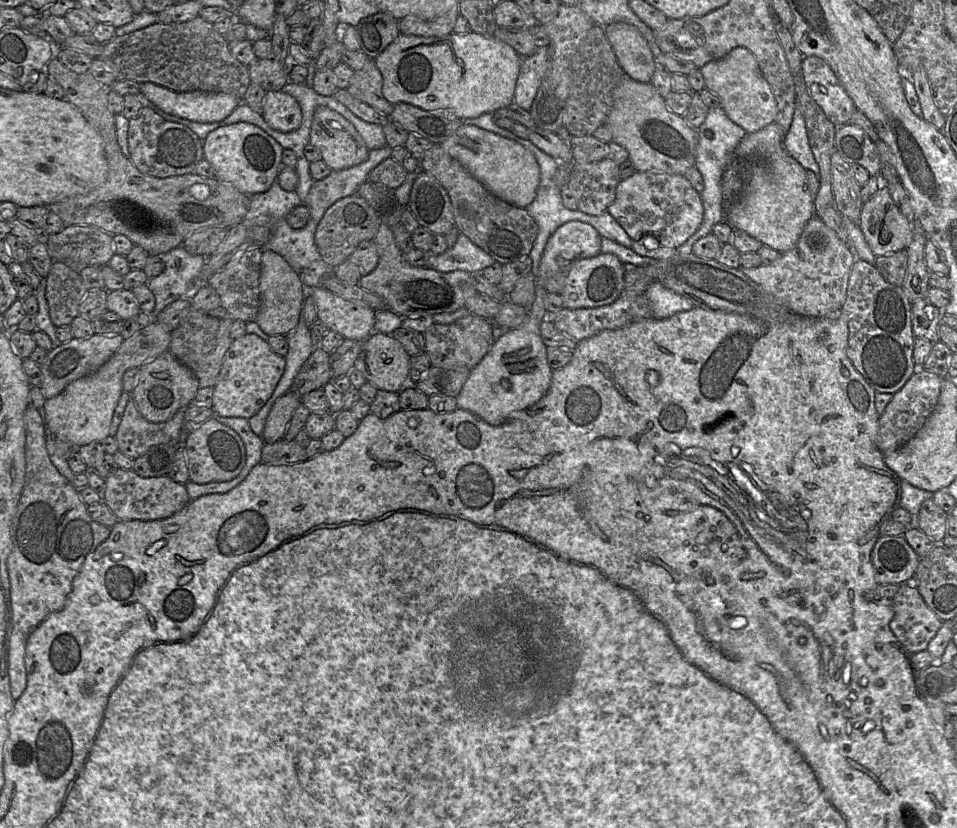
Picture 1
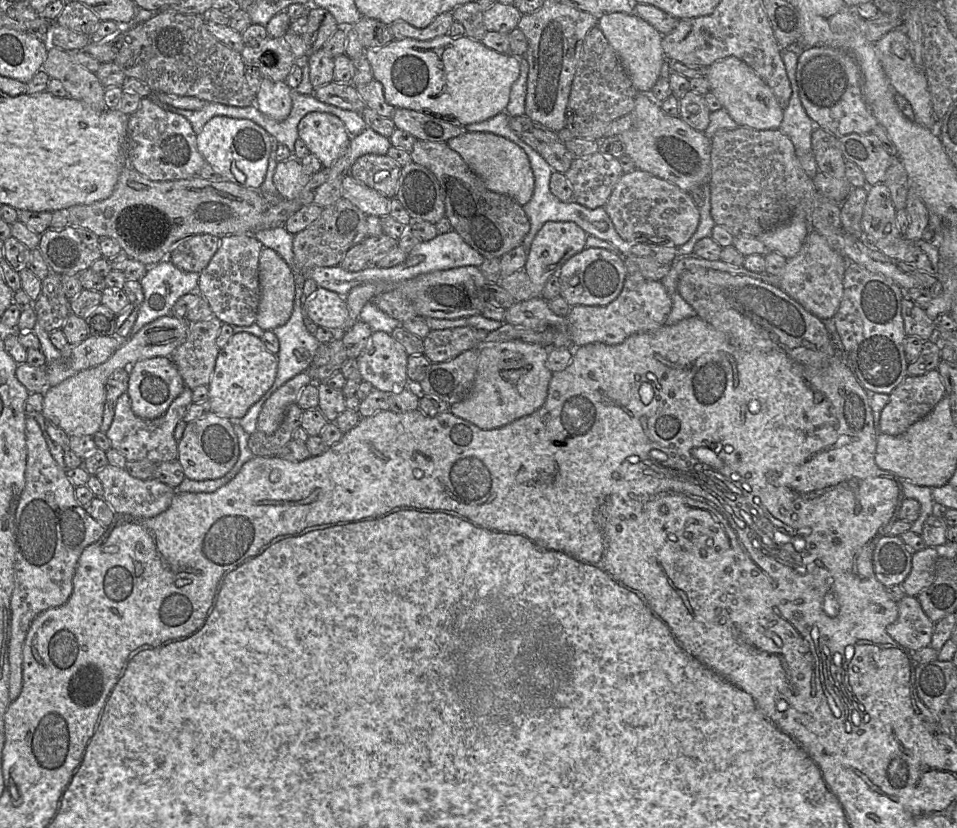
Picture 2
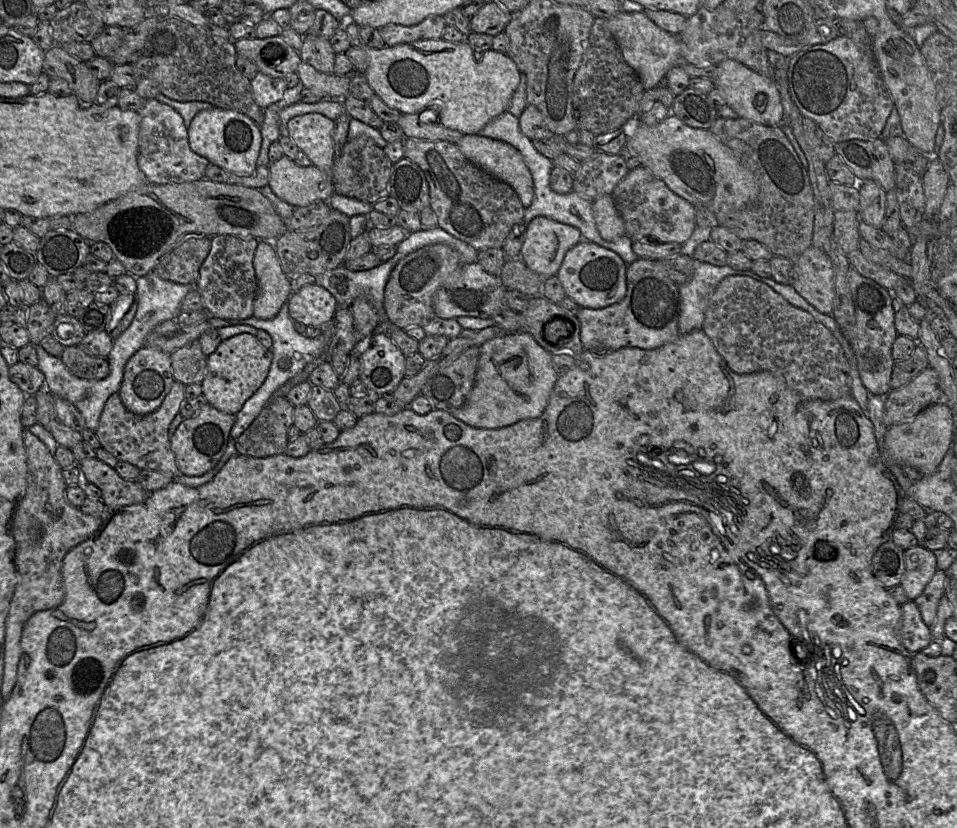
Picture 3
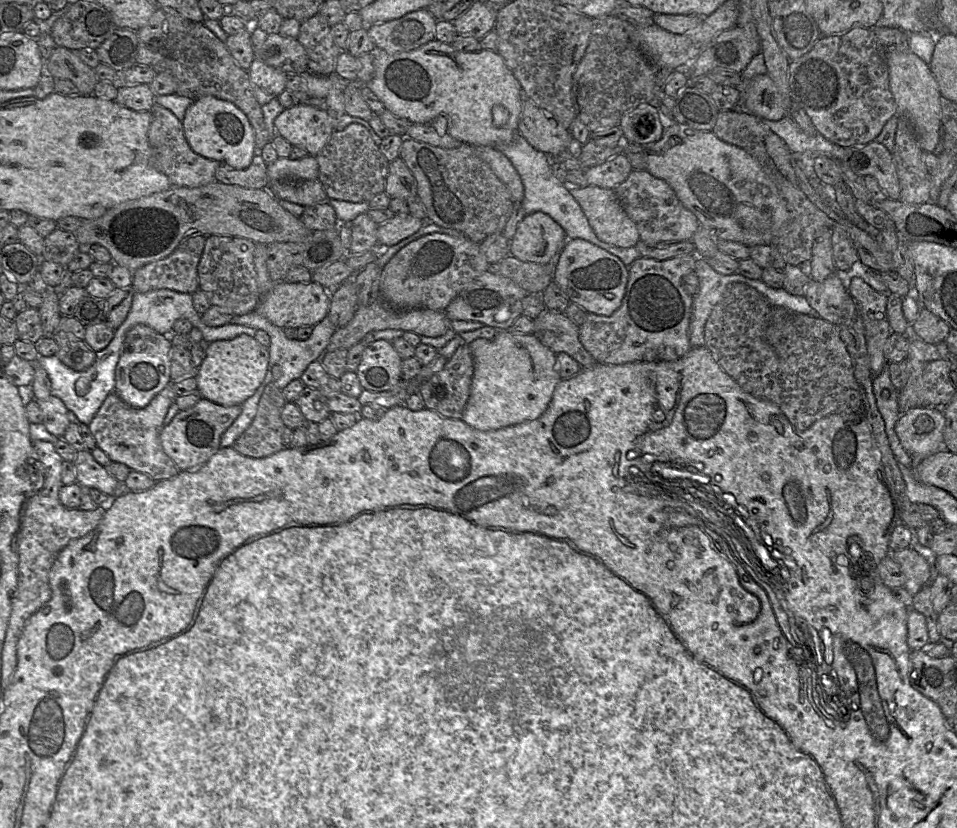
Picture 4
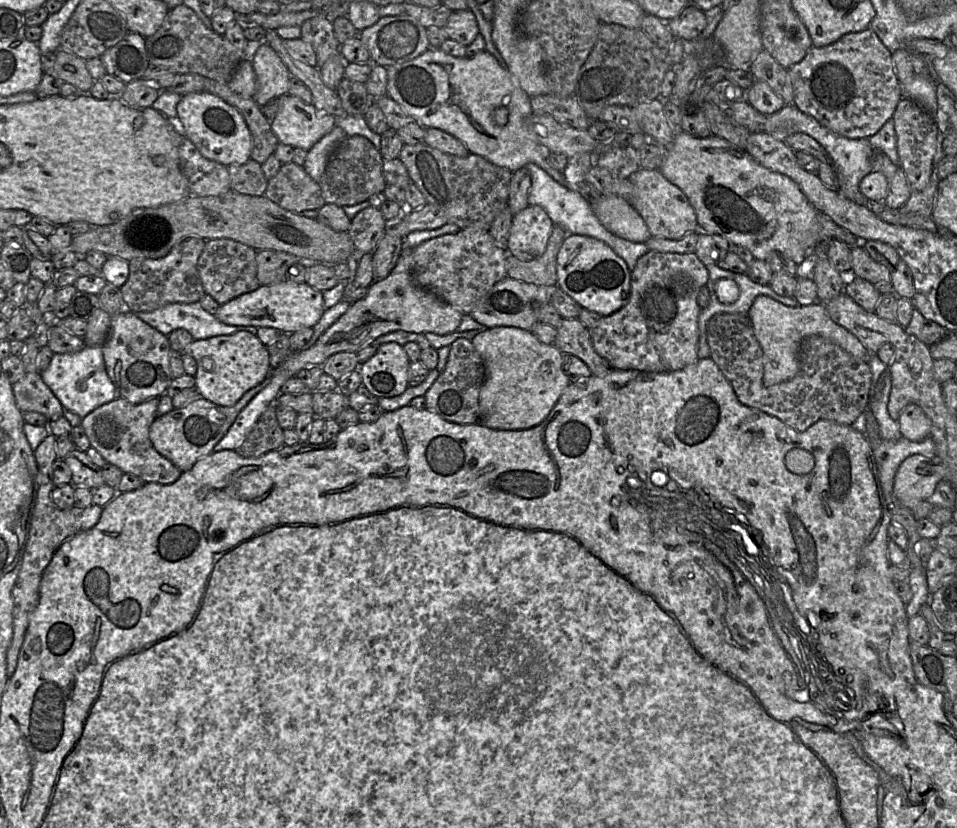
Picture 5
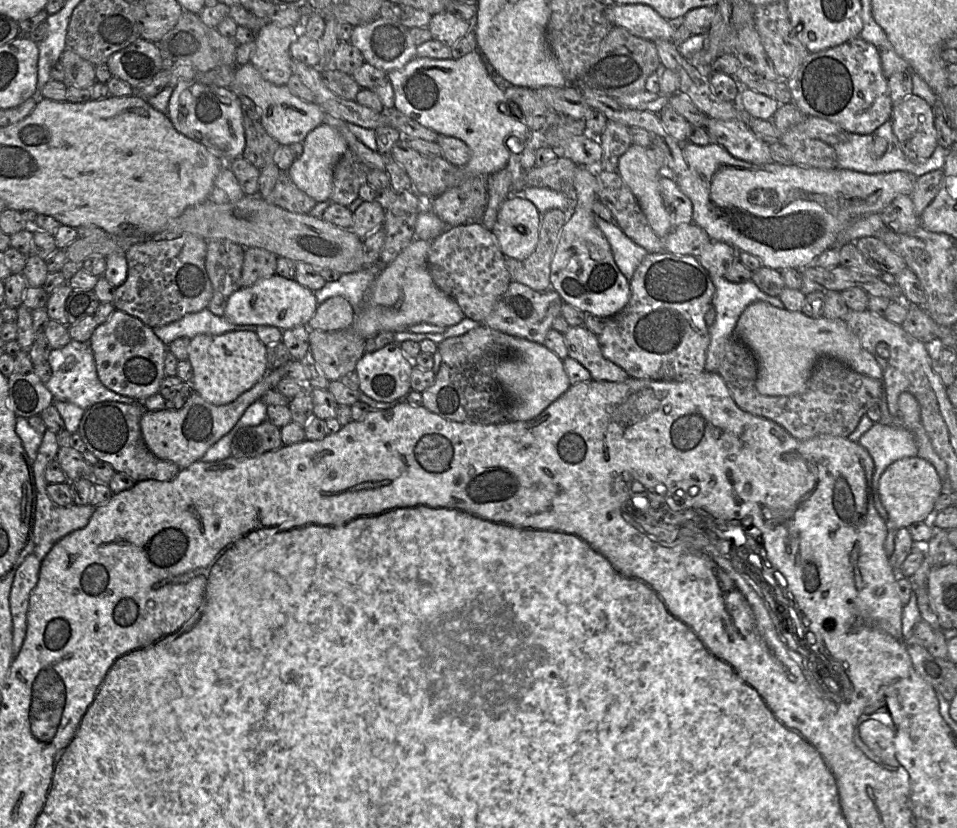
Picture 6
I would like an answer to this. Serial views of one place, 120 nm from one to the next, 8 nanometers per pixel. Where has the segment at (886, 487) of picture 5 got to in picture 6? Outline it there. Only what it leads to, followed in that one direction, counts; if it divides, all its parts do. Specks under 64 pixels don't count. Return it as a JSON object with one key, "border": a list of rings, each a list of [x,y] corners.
{"border":[[[874,425],[866,431],[858,443],[871,455],[874,462],[872,476],[873,501],[879,515],[888,526],[892,526],[888,514],[882,508],[876,494],[879,480],[886,468],[893,462],[918,455],[918,447],[913,433],[899,425]]]}

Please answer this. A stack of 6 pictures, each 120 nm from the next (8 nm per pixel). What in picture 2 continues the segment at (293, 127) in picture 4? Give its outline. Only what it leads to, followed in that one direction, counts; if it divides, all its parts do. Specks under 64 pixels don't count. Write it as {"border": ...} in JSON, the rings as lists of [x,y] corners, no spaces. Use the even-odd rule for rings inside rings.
{"border":[[[311,112],[299,122],[298,138],[315,155],[323,168],[328,168],[342,157],[350,144],[351,135],[343,121],[325,112]],[[348,174],[342,180],[341,197],[349,200],[367,216],[377,216],[379,218],[389,216],[390,199]]]}

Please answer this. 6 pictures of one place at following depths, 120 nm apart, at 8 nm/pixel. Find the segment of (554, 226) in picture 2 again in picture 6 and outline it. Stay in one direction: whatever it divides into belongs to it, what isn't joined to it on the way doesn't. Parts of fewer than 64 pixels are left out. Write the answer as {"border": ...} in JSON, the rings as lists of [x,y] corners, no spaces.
{"border":[[[512,195],[500,207],[492,229],[505,257],[525,260],[539,239],[541,214],[522,195]]]}

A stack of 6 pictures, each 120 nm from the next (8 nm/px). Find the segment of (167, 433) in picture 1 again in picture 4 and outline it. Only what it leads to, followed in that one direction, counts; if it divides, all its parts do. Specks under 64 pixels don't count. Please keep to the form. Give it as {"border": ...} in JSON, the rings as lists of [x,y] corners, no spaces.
{"border":[[[172,381],[142,408],[129,405],[115,391],[110,393],[88,425],[97,447],[103,450],[111,461],[124,463],[131,470],[145,473],[155,481],[176,476],[180,470],[165,453],[160,440],[165,415],[176,399],[173,386]]]}

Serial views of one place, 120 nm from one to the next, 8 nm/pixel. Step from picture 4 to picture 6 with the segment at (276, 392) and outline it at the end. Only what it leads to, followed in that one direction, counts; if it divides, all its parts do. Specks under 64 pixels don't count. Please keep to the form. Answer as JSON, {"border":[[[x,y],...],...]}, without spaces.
{"border":[[[268,419],[256,426],[240,428],[231,442],[231,456],[237,459],[254,458],[282,445],[280,428]]]}

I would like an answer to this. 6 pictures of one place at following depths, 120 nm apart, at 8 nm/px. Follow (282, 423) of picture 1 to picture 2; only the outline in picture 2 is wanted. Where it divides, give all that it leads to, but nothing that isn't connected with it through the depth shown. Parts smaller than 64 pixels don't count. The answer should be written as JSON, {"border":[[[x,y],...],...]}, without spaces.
{"border":[[[307,371],[294,376],[279,387],[264,403],[257,420],[257,430],[274,433],[283,421],[287,407],[296,402],[300,391],[312,379]]]}

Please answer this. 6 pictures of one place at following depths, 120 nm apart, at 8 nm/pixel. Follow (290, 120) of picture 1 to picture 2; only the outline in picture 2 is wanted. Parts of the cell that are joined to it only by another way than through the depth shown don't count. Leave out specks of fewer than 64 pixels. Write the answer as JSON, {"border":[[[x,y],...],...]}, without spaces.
{"border":[[[262,78],[260,88],[254,96],[254,105],[269,118],[283,121],[288,117],[292,108],[290,92],[290,87],[286,82],[273,82]]]}

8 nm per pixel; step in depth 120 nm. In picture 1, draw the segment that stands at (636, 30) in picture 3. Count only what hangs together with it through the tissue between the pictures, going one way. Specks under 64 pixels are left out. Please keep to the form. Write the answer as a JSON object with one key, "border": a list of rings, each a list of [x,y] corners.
{"border":[[[615,22],[607,25],[604,31],[624,72],[635,81],[651,83],[657,64],[646,39],[637,28]]]}

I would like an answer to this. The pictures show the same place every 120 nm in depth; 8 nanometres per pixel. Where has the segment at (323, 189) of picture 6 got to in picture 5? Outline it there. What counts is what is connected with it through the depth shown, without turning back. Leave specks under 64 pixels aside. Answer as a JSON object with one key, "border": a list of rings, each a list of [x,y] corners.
{"border":[[[335,126],[307,151],[307,156],[302,166],[318,184],[332,153],[347,137],[347,134],[340,127]]]}

